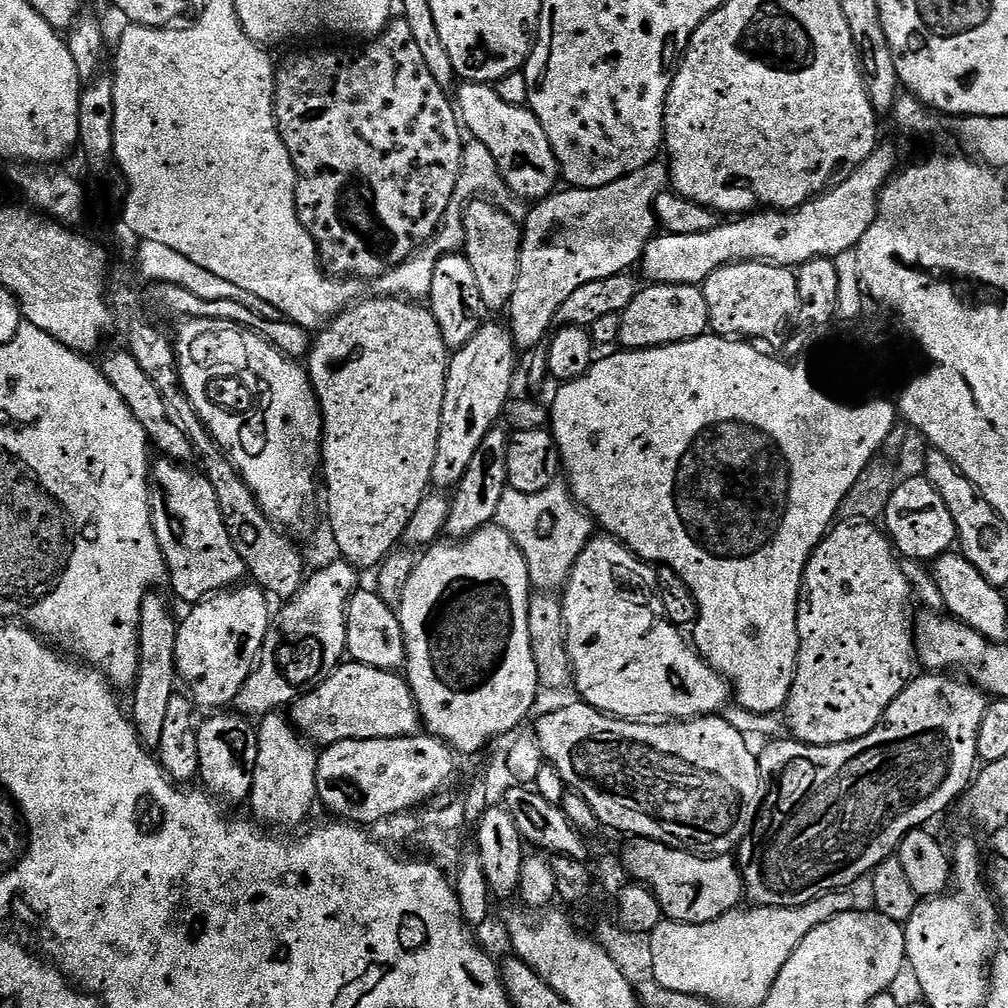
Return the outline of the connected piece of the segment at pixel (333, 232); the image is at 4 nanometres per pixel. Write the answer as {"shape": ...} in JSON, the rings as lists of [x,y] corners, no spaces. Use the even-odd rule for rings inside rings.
{"shape":[[[403,18],[389,20],[384,31],[365,44],[368,44],[365,48],[356,48],[353,52],[300,52],[290,57],[284,65],[279,65],[276,68],[276,128],[294,162],[298,218],[316,241],[316,253],[320,256],[324,271],[333,278],[355,278],[361,282],[371,282],[406,262],[406,258],[410,258],[421,244],[428,243],[436,229],[443,225],[444,215],[458,182],[466,140],[460,137],[462,121],[457,109],[449,93],[434,80],[426,67],[421,48],[413,37],[408,21]]]}

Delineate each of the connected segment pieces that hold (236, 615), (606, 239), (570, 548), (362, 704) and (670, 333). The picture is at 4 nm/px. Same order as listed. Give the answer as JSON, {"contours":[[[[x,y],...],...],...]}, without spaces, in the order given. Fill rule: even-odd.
{"contours":[[[[237,586],[231,590],[217,592],[205,596],[199,604],[191,605],[187,609],[188,617],[179,621],[176,630],[176,670],[179,679],[188,689],[187,695],[197,709],[212,708],[208,710],[224,710],[235,701],[236,696],[246,686],[250,674],[264,651],[266,634],[272,624],[273,609],[268,609],[269,597],[263,588],[251,586],[244,588]]],[[[657,158],[642,166],[642,170],[634,170],[634,174],[618,178],[618,182],[610,182],[601,188],[569,187],[564,190],[568,192],[557,190],[547,200],[531,205],[528,217],[522,222],[518,282],[506,309],[506,324],[517,349],[536,350],[545,343],[546,337],[553,331],[558,310],[562,310],[562,302],[566,302],[578,286],[627,272],[641,263],[646,246],[657,235],[656,200],[665,191],[669,180],[667,163]]],[[[557,478],[538,493],[520,493],[517,488],[507,487],[502,494],[502,502],[498,502],[495,523],[522,550],[528,567],[528,579],[540,590],[560,590],[568,583],[574,562],[578,562],[578,554],[588,545],[594,535],[594,521],[579,504],[576,503],[571,488],[563,479]]],[[[355,662],[341,663],[318,687],[305,692],[291,705],[290,719],[296,731],[316,746],[329,746],[347,740],[389,740],[399,736],[414,736],[422,724],[412,687],[403,675]]],[[[649,283],[637,291],[634,302],[620,313],[619,347],[624,350],[661,348],[687,340],[697,340],[709,331],[708,307],[703,287],[694,284]]]]}

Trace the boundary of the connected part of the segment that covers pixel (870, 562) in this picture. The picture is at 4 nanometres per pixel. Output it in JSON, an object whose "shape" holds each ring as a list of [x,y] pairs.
{"shape":[[[840,522],[829,531],[828,535],[820,541],[819,546],[812,552],[808,564],[804,567],[804,585],[800,587],[800,605],[796,621],[798,622],[798,662],[792,689],[788,695],[786,713],[788,712],[788,728],[799,743],[819,746],[821,744],[845,744],[851,740],[862,738],[878,726],[878,722],[886,714],[890,702],[902,694],[909,680],[913,679],[912,663],[917,663],[916,637],[914,635],[914,595],[912,584],[906,580],[900,569],[900,560],[894,551],[894,545],[887,535],[872,522]]]}

